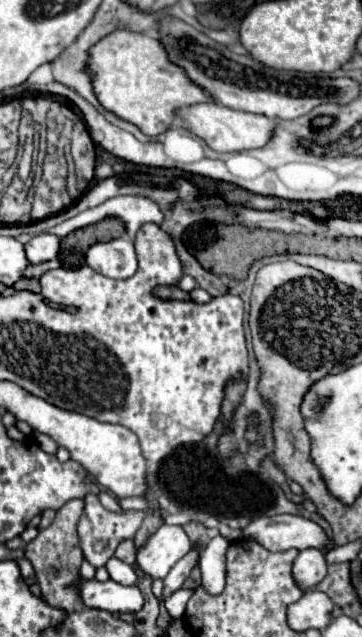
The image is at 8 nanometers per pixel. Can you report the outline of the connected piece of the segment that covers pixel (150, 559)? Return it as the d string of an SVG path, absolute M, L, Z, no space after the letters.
M162 524L148 540L136 550L140 568L152 578L164 578L172 566L192 548L190 538L182 526Z

